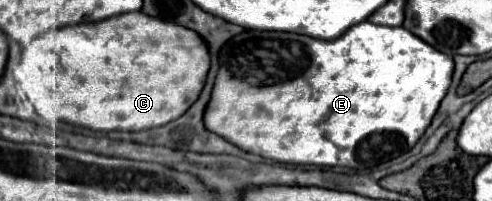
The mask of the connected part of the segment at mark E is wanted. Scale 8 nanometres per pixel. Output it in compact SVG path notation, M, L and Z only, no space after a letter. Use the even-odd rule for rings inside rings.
M359 23L353 25L347 33L343 33L337 41L317 41L305 35L293 35L293 33L261 33L261 31L245 31L237 35L235 39L227 41L219 51L219 71L215 77L215 85L211 91L211 99L207 103L207 111L203 115L203 123L207 123L209 131L215 131L215 135L223 135L229 143L235 143L235 147L261 155L265 159L281 161L281 163L295 163L295 165L319 165L319 167L349 167L355 171L373 171L375 165L385 163L393 157L399 157L401 153L409 151L419 137L429 127L433 115L439 109L441 99L445 97L449 83L453 75L453 57L437 51L435 47L423 43L419 37L411 35L403 27L383 27L373 23Z

